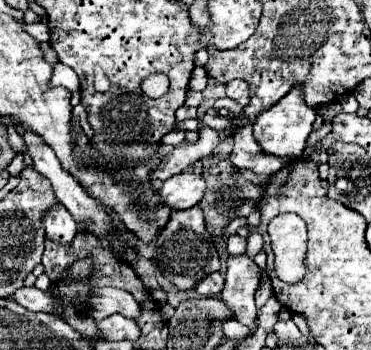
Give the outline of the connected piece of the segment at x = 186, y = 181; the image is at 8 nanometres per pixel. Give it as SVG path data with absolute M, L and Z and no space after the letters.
M178 173L162 185L158 195L162 203L170 207L172 211L184 211L184 209L194 207L202 199L204 189L206 189L206 183L202 175Z

